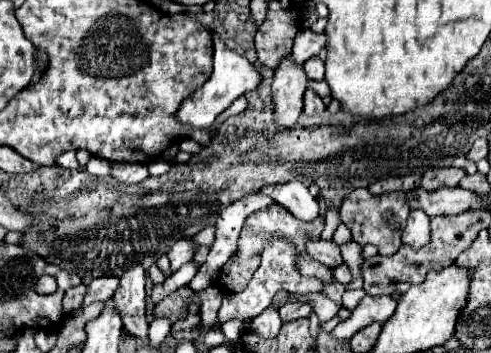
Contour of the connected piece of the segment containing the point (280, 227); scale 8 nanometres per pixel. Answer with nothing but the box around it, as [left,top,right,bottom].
[217,204,323,292]

